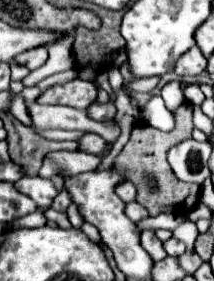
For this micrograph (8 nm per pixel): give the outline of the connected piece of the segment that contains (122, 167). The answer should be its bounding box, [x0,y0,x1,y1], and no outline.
[114,103,192,207]

